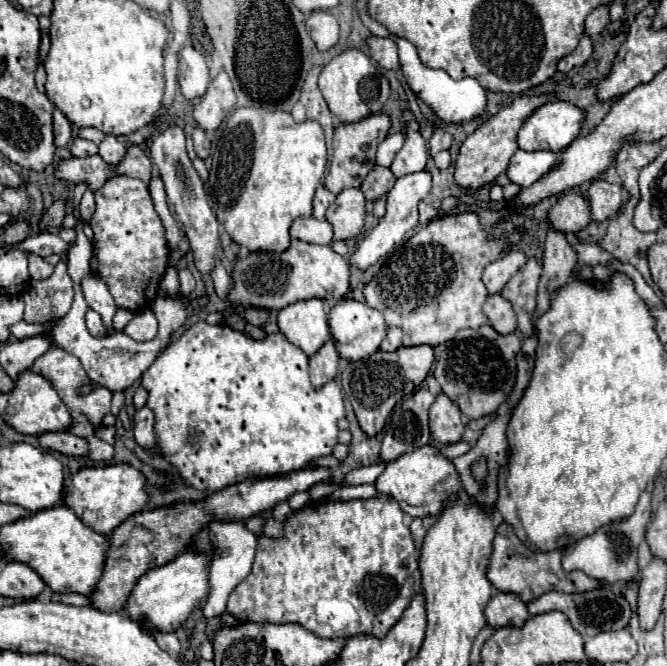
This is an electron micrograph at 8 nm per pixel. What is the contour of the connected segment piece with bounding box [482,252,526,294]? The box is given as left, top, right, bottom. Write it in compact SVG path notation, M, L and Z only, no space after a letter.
M508 252L496 262L488 264L488 268L484 268L482 282L490 294L496 294L512 278L512 274L520 270L524 264L526 264L526 256L522 252Z

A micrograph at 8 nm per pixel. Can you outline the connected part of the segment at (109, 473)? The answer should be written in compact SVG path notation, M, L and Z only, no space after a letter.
M128 464L90 466L72 474L64 484L64 506L76 512L76 516L98 534L110 534L128 516L140 512L146 504L144 476Z

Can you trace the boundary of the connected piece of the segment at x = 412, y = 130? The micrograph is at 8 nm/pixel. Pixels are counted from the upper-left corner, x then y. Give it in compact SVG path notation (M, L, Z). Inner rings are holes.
M408 108L402 112L402 124L404 124L402 132L406 134L406 142L390 166L396 178L424 170L426 160L428 160L426 140L420 132L420 122L414 118L414 114Z

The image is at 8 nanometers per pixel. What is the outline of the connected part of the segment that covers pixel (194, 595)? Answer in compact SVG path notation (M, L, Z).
M184 552L172 562L160 568L152 568L152 572L146 572L134 584L124 604L124 614L130 620L140 622L152 636L156 632L176 632L176 628L180 628L180 624L190 616L190 612L208 596L208 566L208 556Z

